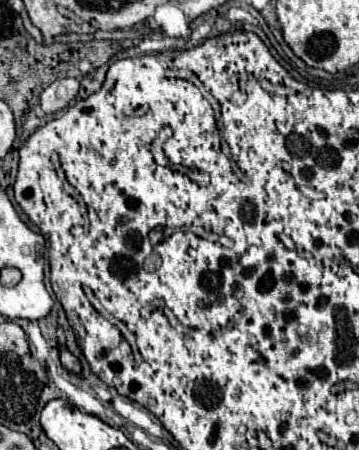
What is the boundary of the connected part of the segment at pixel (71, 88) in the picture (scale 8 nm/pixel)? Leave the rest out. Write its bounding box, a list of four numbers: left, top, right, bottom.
[41,77,79,113]

